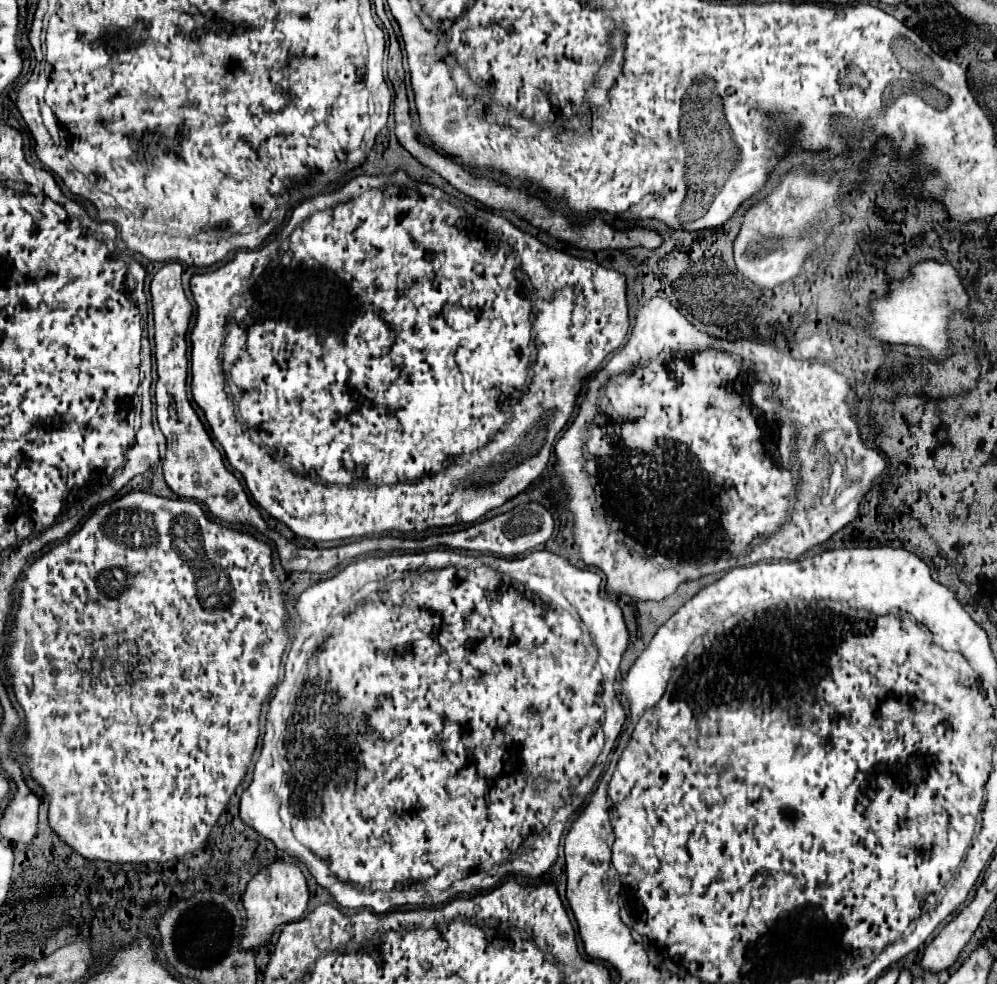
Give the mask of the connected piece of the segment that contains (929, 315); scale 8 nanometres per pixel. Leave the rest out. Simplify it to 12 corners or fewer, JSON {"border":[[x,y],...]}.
{"border":[[923,260],[871,300],[867,330],[917,346],[953,354],[949,318],[969,310],[951,264]]}

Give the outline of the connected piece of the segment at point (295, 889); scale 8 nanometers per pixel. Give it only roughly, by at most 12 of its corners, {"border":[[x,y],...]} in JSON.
{"border":[[277,860],[247,884],[241,946],[267,946],[309,902],[297,864]]}

